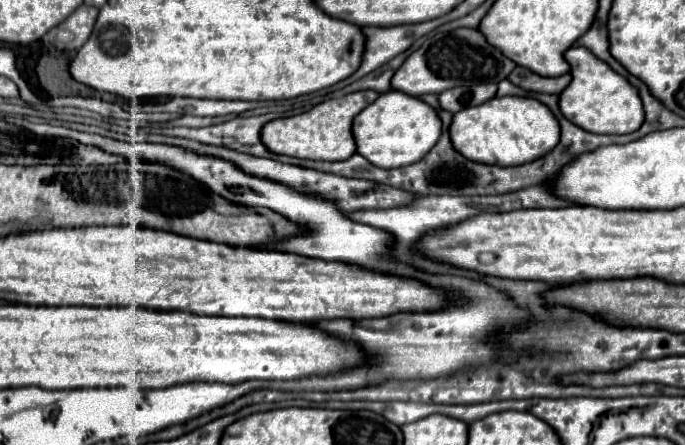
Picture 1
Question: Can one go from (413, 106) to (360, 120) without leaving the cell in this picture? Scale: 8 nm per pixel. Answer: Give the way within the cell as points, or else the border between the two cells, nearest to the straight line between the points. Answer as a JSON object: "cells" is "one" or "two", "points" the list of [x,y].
{"cells":"one","points":[[398,119],[373,129],[361,119]]}

